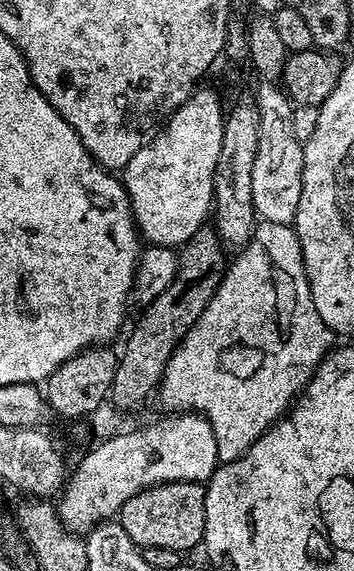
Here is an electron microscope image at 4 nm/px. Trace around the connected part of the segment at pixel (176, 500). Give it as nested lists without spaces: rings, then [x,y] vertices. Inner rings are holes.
[[[175,481],[150,485],[122,507],[119,523],[138,547],[167,547],[184,554],[205,539],[205,485],[195,481]]]

